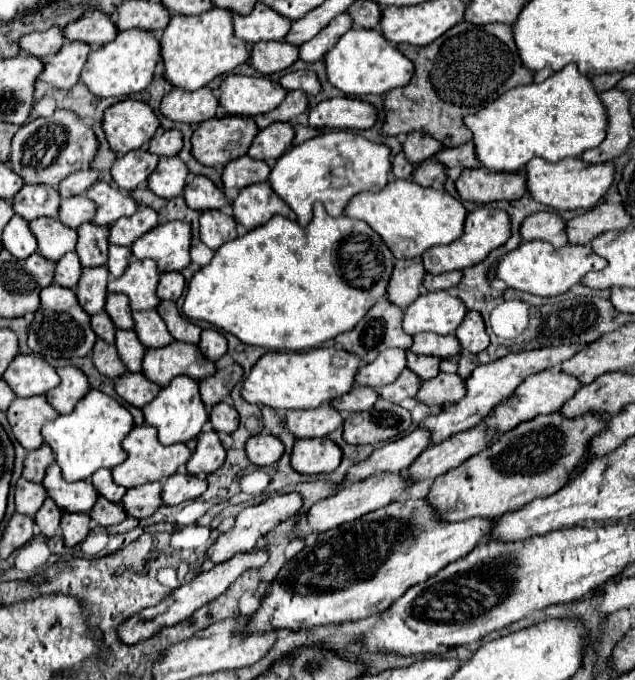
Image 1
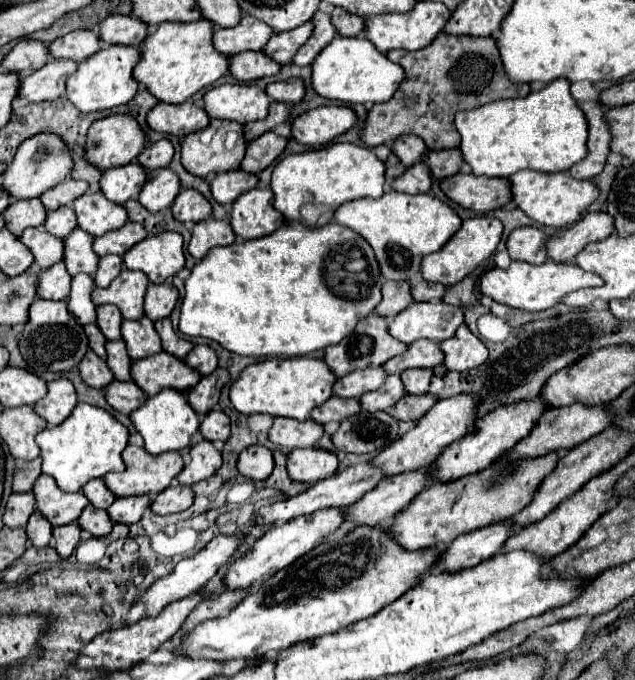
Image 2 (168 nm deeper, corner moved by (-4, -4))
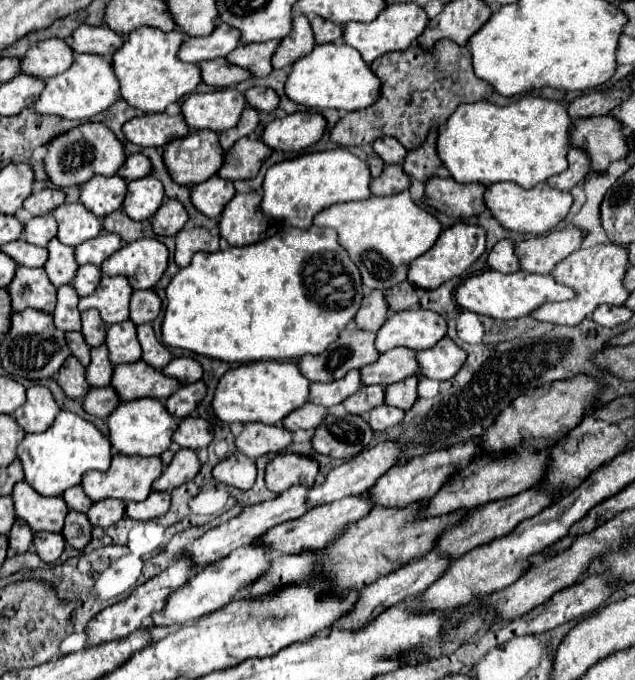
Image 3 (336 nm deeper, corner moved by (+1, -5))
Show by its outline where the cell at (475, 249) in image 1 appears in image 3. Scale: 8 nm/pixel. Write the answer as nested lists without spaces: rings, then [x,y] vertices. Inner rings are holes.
[[[456,223],[452,227],[446,227],[434,247],[414,259],[408,269],[408,281],[416,283],[416,287],[422,289],[436,289],[442,283],[460,277],[486,249],[486,231],[480,225],[468,225],[468,223]]]

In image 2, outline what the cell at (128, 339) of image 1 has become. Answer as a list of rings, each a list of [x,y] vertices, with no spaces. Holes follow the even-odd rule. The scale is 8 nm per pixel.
[[[123,340],[107,342],[105,350],[107,350],[107,366],[113,372],[115,380],[131,380],[131,374],[129,374],[131,358],[127,356],[125,342]]]

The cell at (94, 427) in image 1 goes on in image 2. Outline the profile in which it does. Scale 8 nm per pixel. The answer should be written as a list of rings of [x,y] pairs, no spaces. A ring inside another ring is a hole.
[[[77,404],[71,416],[55,426],[45,428],[37,434],[35,442],[41,450],[41,472],[55,478],[57,486],[63,492],[79,492],[89,480],[101,478],[107,472],[123,472],[125,464],[121,460],[121,452],[127,446],[127,428],[119,424],[109,412],[103,408],[95,408],[89,404]]]

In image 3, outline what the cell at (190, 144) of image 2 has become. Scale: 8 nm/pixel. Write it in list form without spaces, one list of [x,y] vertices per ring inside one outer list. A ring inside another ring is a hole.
[[[198,131],[200,147],[192,151],[180,149],[182,139],[176,139],[164,147],[164,163],[168,173],[178,185],[198,185],[216,175],[224,163],[224,153],[214,149],[218,135],[214,131]]]

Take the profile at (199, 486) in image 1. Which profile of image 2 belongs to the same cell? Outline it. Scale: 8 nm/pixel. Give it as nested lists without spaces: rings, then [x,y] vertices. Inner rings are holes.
[[[173,484],[169,486],[169,490],[153,496],[151,500],[151,510],[159,516],[165,514],[177,514],[187,510],[193,504],[193,492],[189,486],[181,486],[181,484]]]

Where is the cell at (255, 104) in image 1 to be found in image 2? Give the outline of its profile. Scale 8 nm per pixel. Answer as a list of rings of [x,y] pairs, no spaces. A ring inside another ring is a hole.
[[[223,84],[203,96],[209,118],[235,120],[247,124],[267,116],[269,96],[253,84]]]

